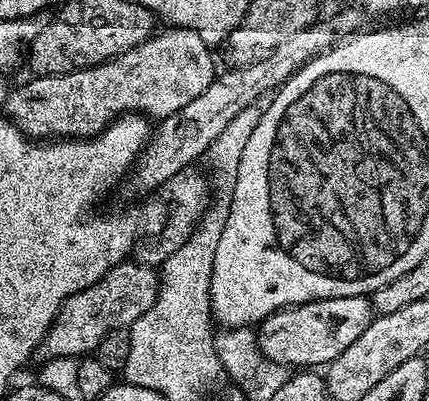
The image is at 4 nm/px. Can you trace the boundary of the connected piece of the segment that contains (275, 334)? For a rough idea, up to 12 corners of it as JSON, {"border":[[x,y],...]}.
{"border":[[368,296],[283,308],[260,321],[260,353],[327,366],[370,326]]}

